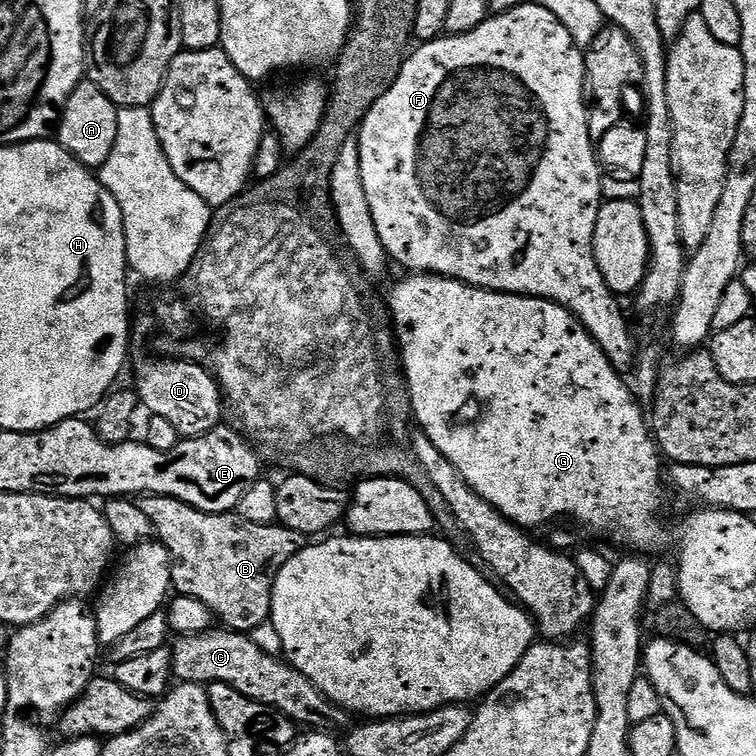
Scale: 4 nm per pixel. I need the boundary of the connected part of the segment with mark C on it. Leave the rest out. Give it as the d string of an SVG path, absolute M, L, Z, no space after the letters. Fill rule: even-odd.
M223 626L207 632L180 634L171 645L172 674L181 684L225 684L238 694L286 714L298 726L308 730L336 730L349 727L349 713L340 708L279 655L271 656L252 641L251 635L234 632Z

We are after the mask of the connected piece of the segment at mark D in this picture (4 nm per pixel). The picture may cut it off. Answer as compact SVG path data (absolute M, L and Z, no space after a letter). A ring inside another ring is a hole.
M149 359L137 362L134 385L145 413L166 418L184 438L211 432L221 423L222 393L215 375L207 367L193 364L191 360Z

